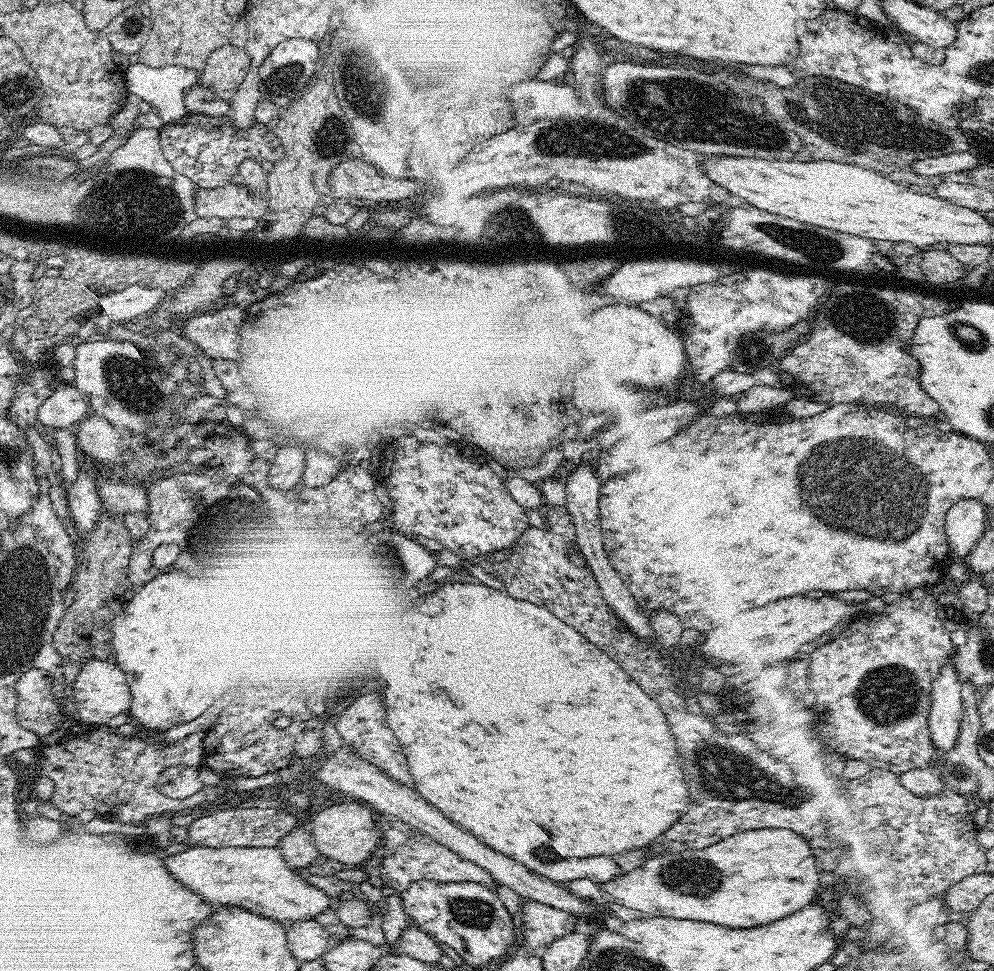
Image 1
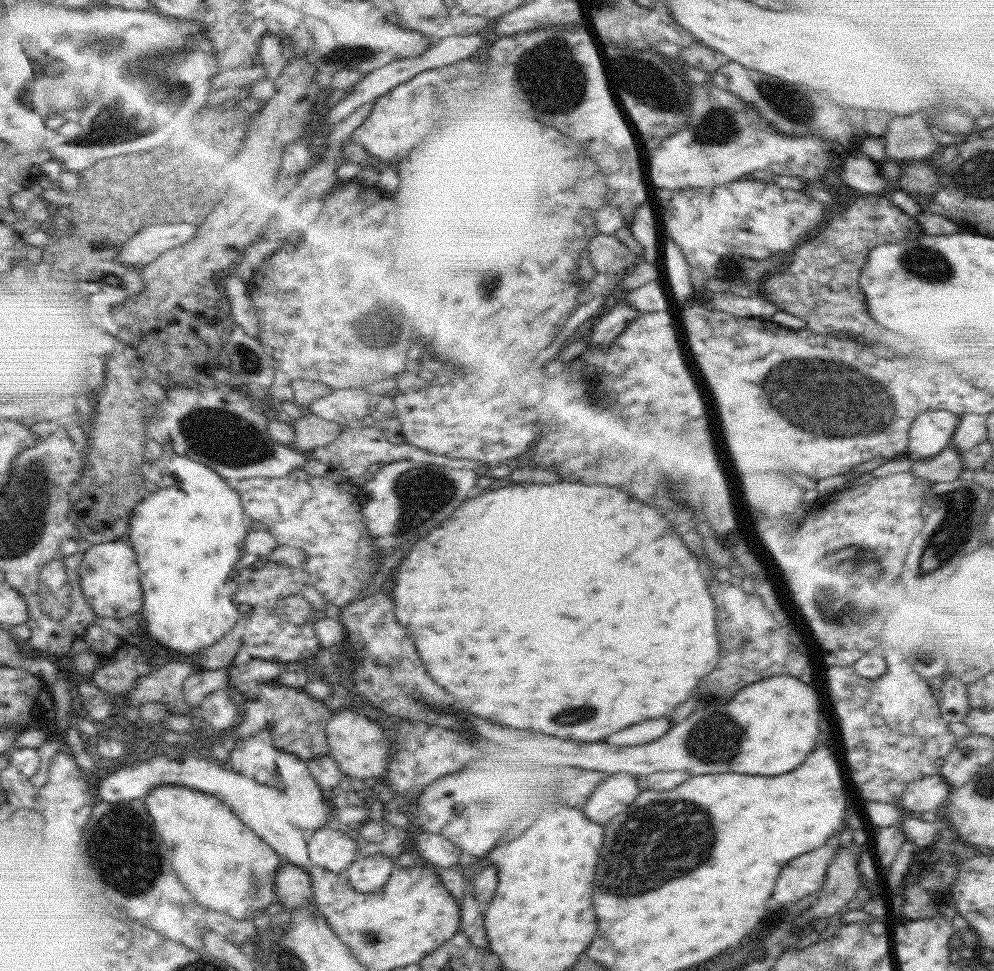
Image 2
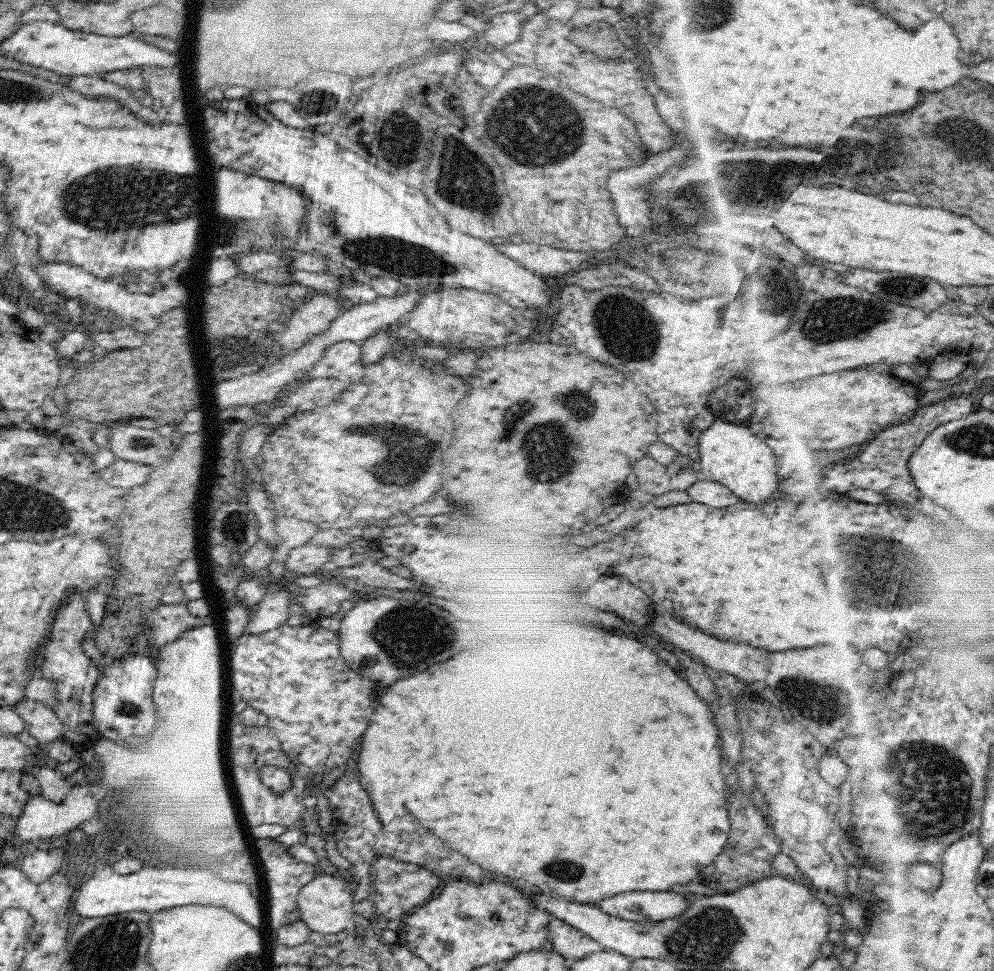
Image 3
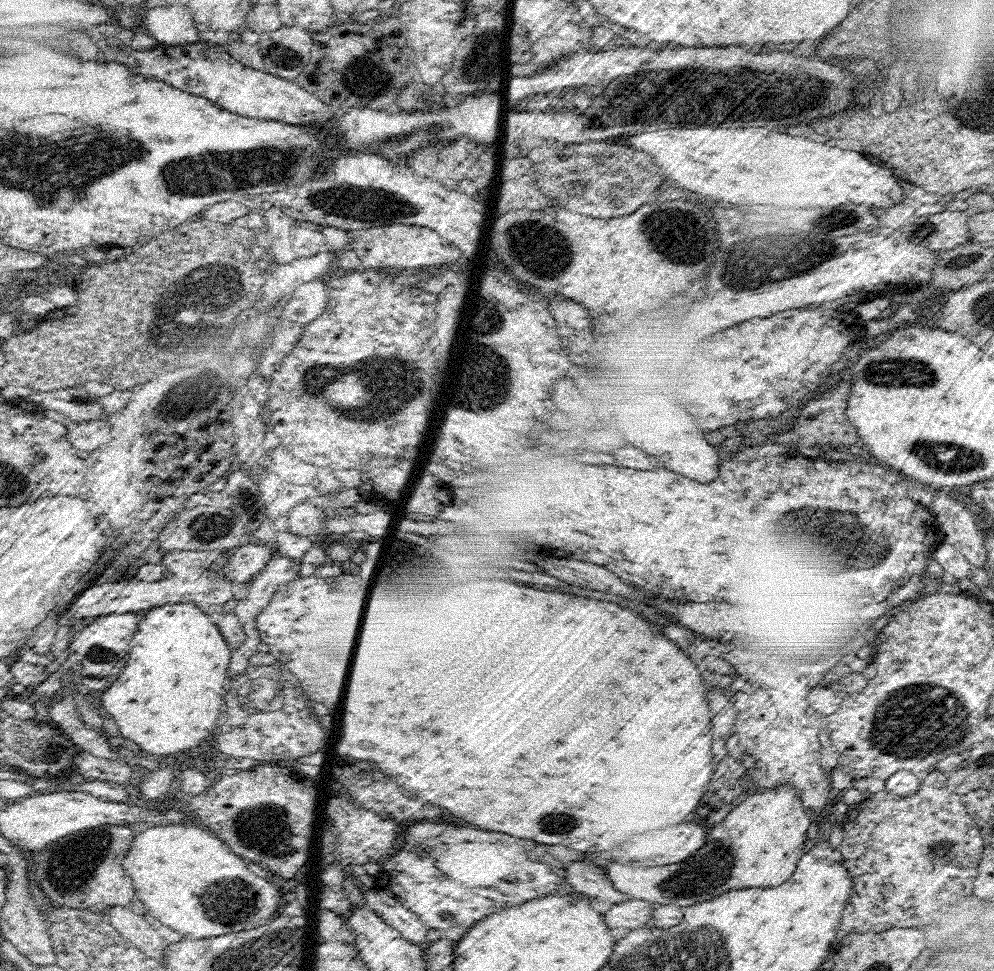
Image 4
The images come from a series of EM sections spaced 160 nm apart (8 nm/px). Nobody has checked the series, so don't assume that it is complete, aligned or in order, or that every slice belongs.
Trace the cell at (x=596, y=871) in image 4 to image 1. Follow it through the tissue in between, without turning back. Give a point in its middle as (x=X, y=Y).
(x=541, y=925)

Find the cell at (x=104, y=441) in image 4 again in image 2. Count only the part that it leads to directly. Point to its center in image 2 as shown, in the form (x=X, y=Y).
(x=99, y=342)

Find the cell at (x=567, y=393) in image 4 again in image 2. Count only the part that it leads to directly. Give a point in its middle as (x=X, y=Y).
(x=607, y=255)

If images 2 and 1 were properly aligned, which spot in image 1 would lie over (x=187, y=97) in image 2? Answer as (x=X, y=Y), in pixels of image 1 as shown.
(x=182, y=227)

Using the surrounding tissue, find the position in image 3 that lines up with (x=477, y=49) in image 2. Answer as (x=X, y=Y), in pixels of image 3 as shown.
(x=541, y=281)

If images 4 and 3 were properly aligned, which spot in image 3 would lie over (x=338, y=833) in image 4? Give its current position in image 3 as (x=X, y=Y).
(x=374, y=884)

